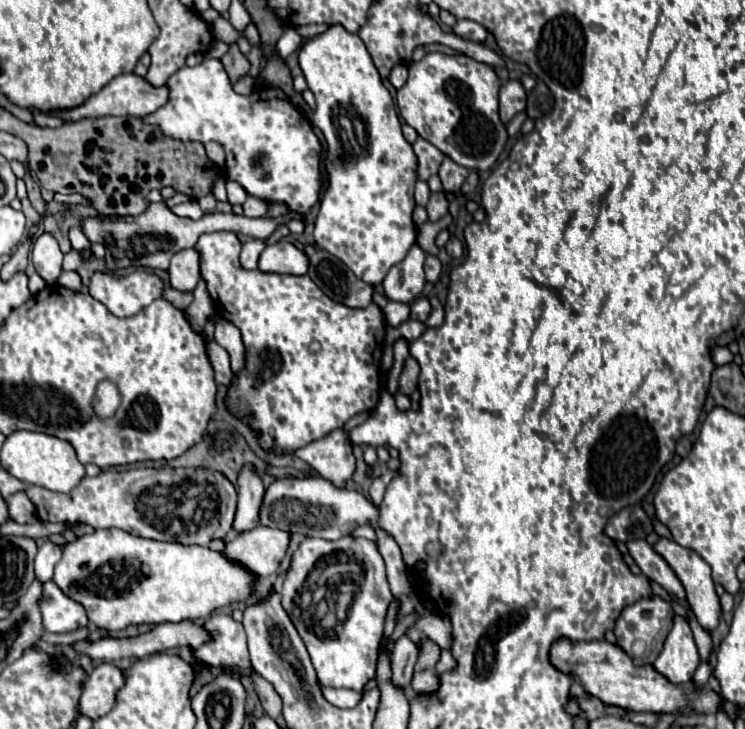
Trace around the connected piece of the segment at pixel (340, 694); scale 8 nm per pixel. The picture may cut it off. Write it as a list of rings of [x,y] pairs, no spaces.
[[[321,685],[321,690],[329,702],[337,704],[339,708],[354,708],[362,699],[362,694],[345,688],[330,688]]]

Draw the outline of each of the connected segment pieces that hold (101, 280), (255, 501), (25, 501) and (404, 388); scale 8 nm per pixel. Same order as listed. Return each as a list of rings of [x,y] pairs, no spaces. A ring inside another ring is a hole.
[[[97,272],[91,278],[89,294],[103,302],[115,316],[135,316],[147,308],[163,292],[163,284],[157,276],[147,272],[133,272],[127,278],[111,278],[109,274]]]
[[[243,466],[239,474],[239,502],[233,522],[235,532],[247,532],[257,526],[261,502],[263,502],[263,482],[251,470],[251,466]]]
[[[17,492],[15,496],[9,496],[9,498],[7,498],[7,504],[9,504],[11,520],[15,520],[17,524],[33,524],[33,522],[37,522],[35,506],[33,506],[33,502],[27,498],[25,492]]]
[[[409,356],[405,360],[405,364],[403,364],[397,392],[411,396],[411,392],[417,388],[417,378],[419,378],[419,364],[417,364],[417,360],[413,356]]]

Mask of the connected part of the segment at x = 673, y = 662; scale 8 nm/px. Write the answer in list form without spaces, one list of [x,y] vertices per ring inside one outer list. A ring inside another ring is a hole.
[[[675,616],[673,628],[663,644],[663,650],[653,662],[655,670],[659,670],[667,680],[679,684],[693,678],[693,672],[699,662],[701,658],[687,620],[683,616]]]

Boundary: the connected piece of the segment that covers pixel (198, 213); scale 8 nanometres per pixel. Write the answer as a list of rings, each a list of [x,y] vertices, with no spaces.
[[[189,200],[189,202],[185,202],[185,204],[177,204],[177,206],[173,208],[173,212],[175,212],[177,216],[187,216],[187,218],[191,218],[191,220],[199,220],[199,218],[203,216],[203,210],[199,208],[199,204],[197,204],[195,200]]]

